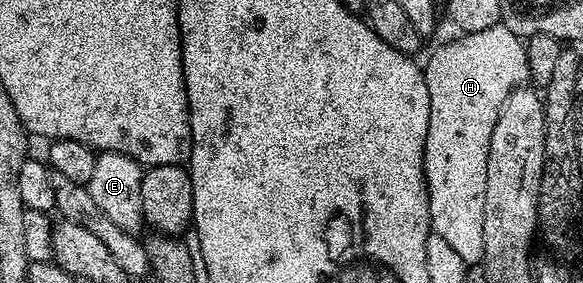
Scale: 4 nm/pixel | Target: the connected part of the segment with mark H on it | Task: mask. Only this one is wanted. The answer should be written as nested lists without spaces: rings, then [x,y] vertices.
[[[503,24],[485,28],[482,32],[470,32],[456,36],[453,42],[444,42],[428,58],[428,63],[423,63],[422,69],[426,88],[430,92],[430,122],[426,128],[426,148],[424,149],[424,179],[428,185],[428,207],[430,208],[430,230],[431,233],[442,236],[462,256],[462,260],[468,263],[483,263],[485,241],[482,240],[482,212],[486,208],[486,156],[490,156],[490,136],[494,136],[494,124],[498,124],[498,116],[502,104],[510,96],[514,89],[523,87],[529,81],[528,65],[526,64],[525,39],[520,35],[510,32]]]

